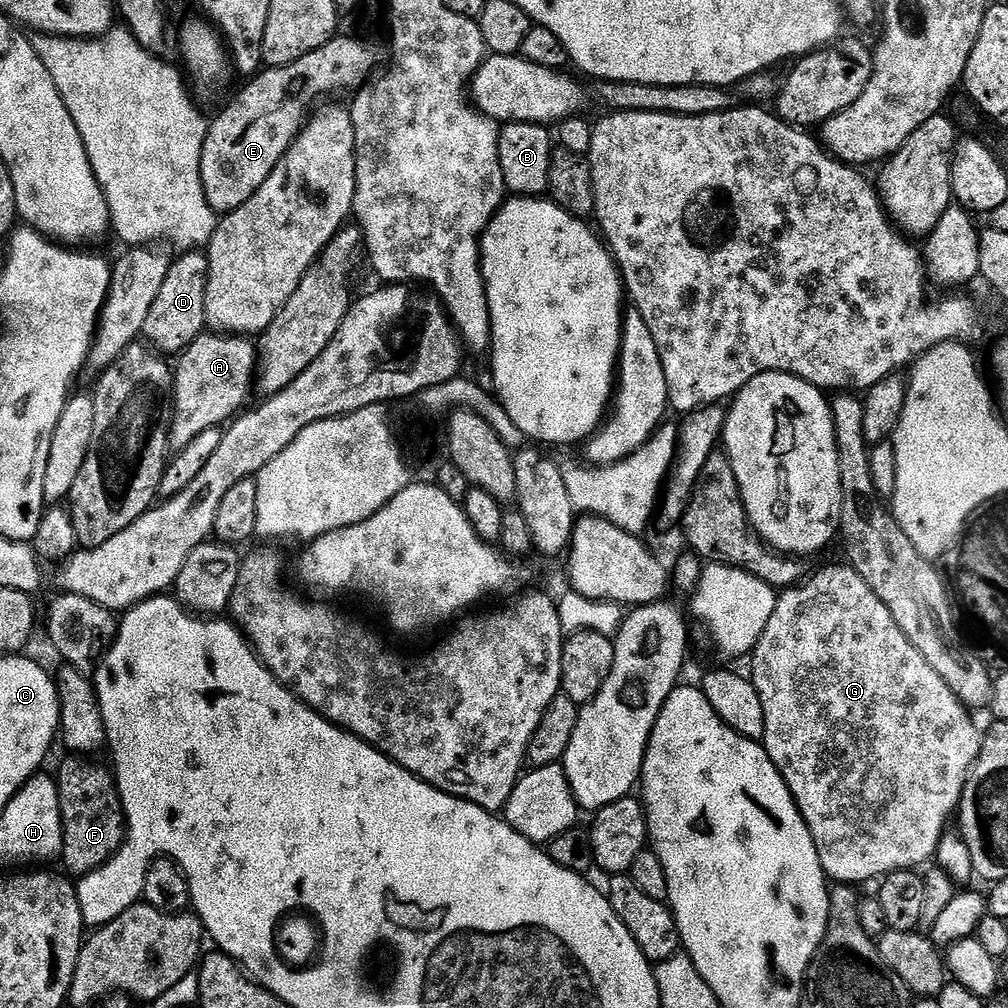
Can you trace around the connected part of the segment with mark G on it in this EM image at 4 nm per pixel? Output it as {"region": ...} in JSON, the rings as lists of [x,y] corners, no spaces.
{"region":[[[832,564],[821,570],[817,576],[809,575],[795,588],[785,588],[779,593],[776,609],[751,653],[752,672],[750,679],[764,698],[764,749],[784,776],[796,806],[808,823],[810,834],[816,843],[824,874],[829,881],[860,886],[863,880],[883,878],[890,872],[916,870],[927,860],[931,861],[940,848],[940,839],[949,827],[948,819],[957,815],[960,799],[980,759],[985,737],[982,728],[972,721],[973,713],[967,704],[956,696],[954,690],[934,670],[934,666],[920,653],[909,633],[902,627],[889,605],[884,604],[875,589],[868,585],[859,567],[847,568],[844,564]]]}

